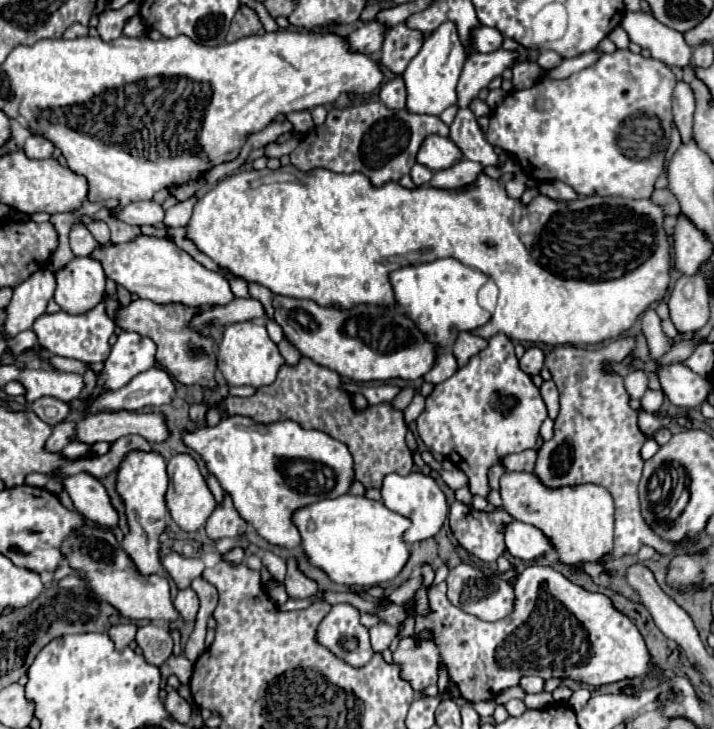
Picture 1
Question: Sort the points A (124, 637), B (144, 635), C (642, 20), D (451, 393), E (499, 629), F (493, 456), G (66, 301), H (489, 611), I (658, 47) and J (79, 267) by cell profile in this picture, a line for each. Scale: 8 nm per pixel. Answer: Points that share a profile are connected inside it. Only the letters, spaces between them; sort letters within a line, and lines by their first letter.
A
B
C I
D F
E
G J
H

